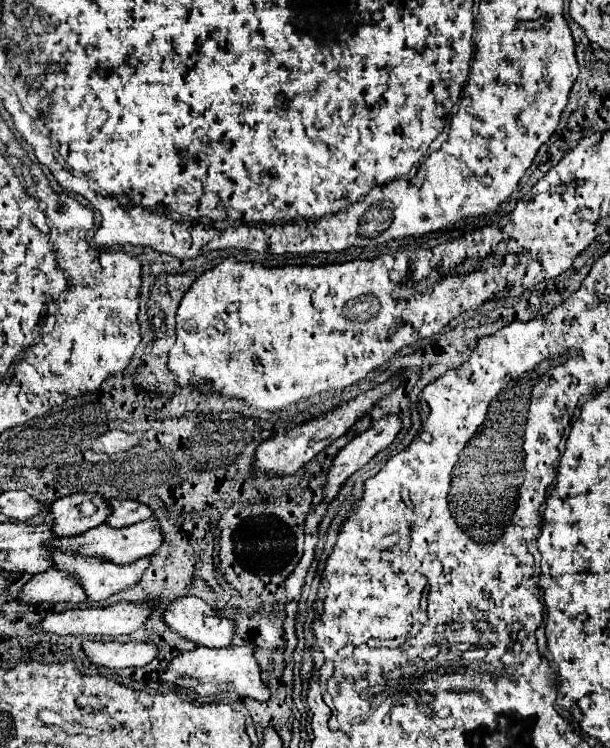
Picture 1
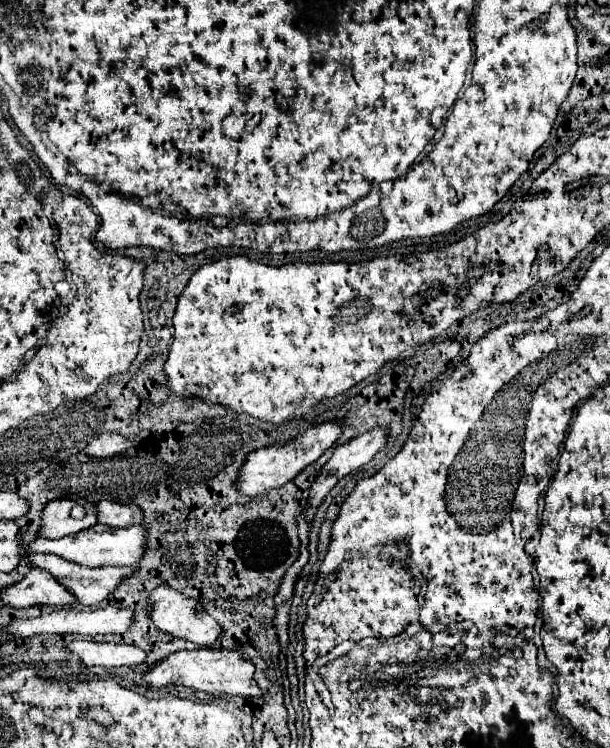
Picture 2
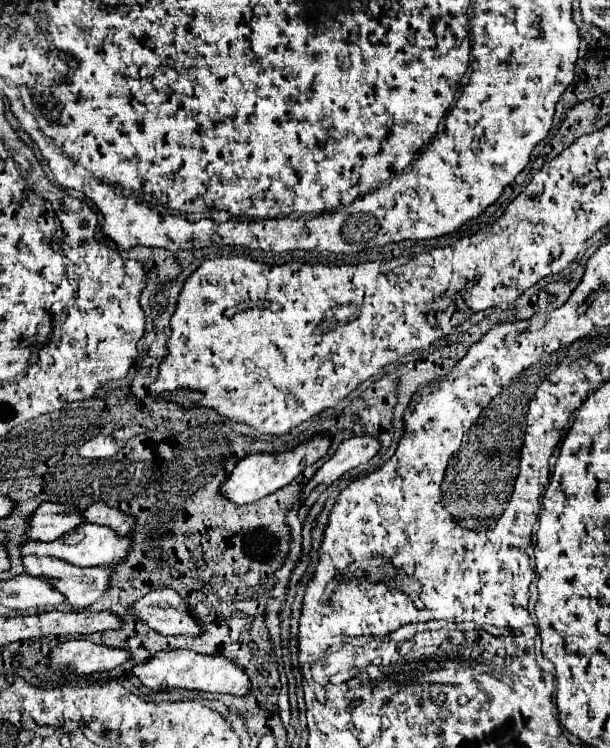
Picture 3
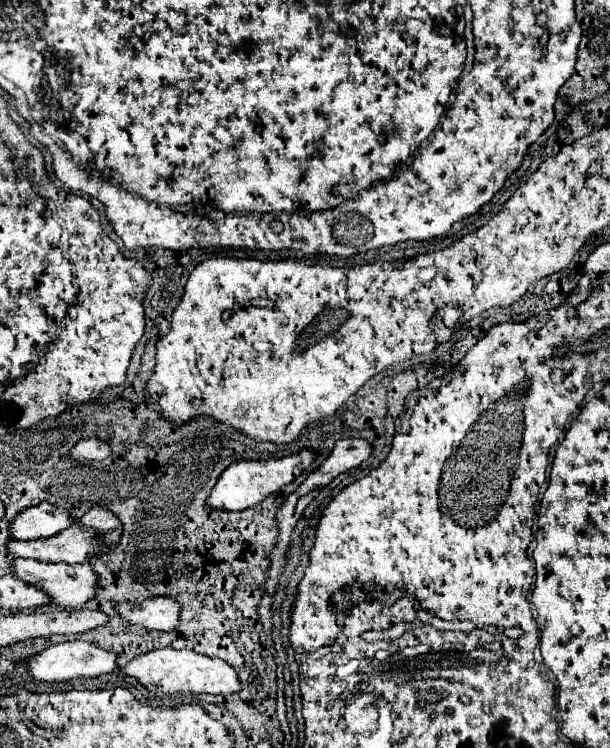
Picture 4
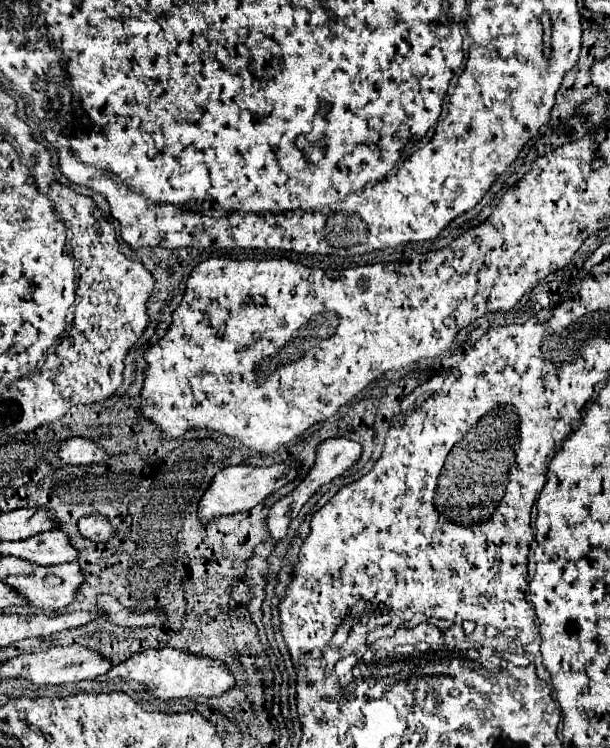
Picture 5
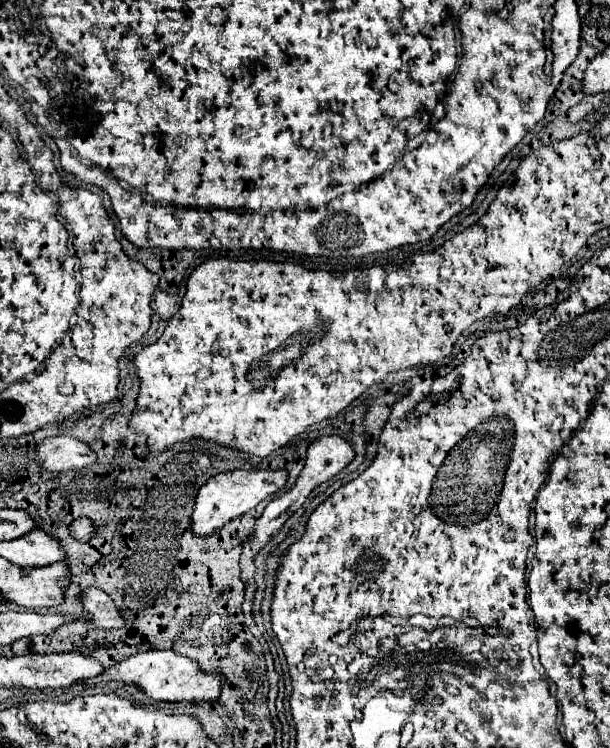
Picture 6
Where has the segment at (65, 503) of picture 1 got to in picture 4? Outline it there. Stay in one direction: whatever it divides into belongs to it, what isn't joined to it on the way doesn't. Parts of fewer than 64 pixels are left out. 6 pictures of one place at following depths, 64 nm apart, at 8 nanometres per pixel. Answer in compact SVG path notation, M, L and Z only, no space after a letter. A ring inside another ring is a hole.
M42 502L16 514L16 518L10 522L10 538L12 540L48 538L54 536L56 532L62 532L68 526L70 520L64 508Z

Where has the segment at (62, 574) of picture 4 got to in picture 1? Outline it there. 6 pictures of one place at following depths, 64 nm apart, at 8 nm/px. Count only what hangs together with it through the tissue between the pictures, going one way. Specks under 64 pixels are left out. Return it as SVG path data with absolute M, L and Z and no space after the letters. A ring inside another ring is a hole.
M60 552L52 556L52 568L74 574L86 592L88 602L102 602L108 596L134 586L148 564L150 556L144 556L128 566L108 564L108 560L96 560L92 556L68 556Z

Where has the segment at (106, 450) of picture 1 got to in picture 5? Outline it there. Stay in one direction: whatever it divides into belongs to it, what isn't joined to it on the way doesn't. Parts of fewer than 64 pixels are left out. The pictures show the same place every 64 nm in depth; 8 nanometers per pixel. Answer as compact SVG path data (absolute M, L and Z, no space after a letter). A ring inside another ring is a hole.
M88 438L62 440L56 454L64 464L74 464L74 466L78 466L78 464L100 464L106 458L104 450L98 448Z

